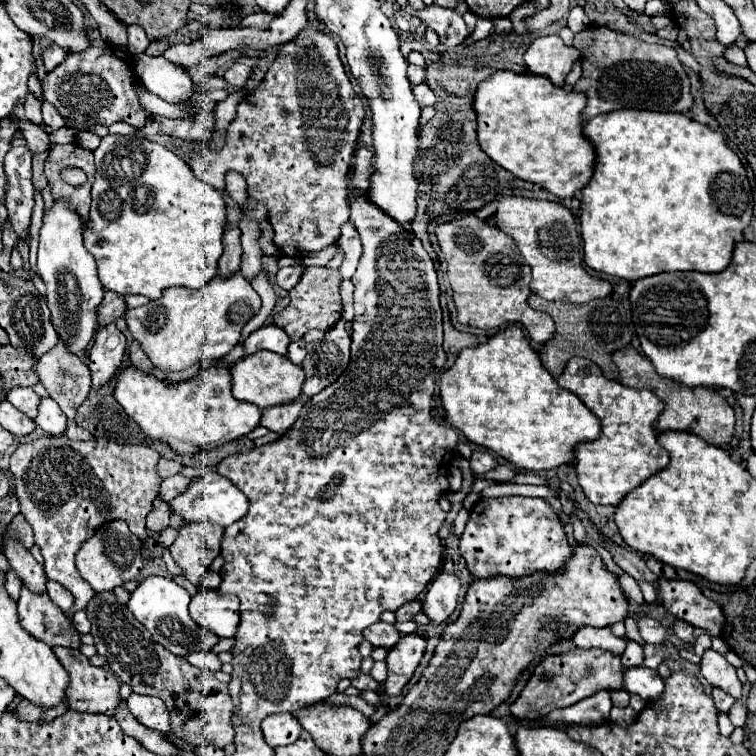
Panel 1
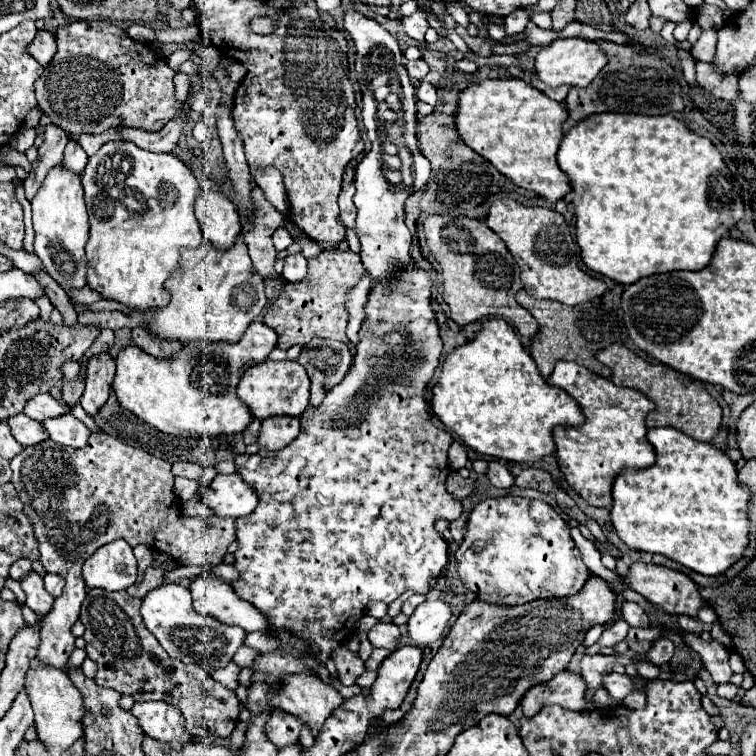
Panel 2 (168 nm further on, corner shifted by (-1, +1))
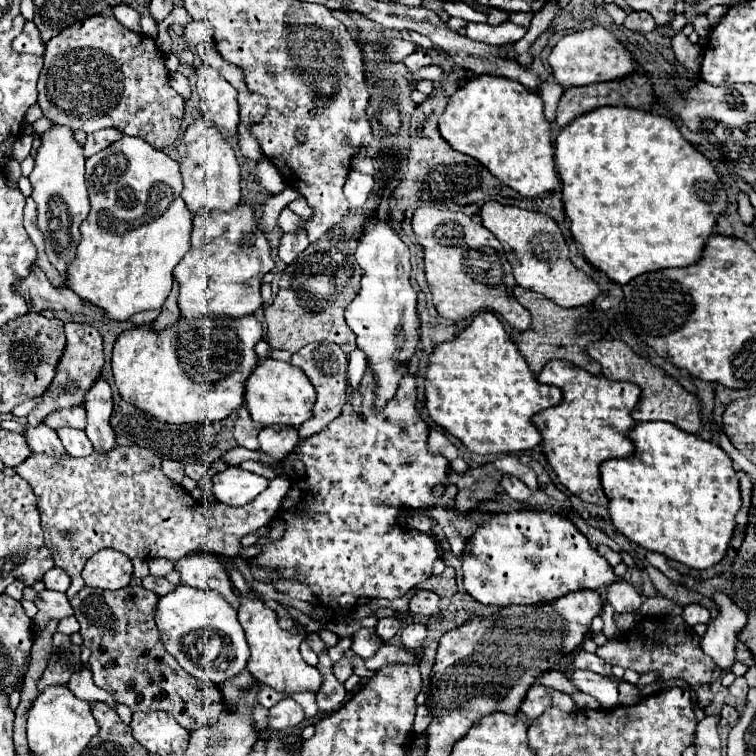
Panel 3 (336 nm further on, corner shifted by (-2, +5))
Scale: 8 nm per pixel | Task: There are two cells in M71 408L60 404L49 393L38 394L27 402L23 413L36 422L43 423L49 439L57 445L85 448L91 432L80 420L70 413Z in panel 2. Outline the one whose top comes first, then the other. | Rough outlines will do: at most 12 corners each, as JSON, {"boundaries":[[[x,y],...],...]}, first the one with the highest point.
{"boundaries":[[[49,393],[27,402],[23,413],[36,422],[69,414]],[[73,414],[43,422],[57,445],[85,448],[91,432]]]}

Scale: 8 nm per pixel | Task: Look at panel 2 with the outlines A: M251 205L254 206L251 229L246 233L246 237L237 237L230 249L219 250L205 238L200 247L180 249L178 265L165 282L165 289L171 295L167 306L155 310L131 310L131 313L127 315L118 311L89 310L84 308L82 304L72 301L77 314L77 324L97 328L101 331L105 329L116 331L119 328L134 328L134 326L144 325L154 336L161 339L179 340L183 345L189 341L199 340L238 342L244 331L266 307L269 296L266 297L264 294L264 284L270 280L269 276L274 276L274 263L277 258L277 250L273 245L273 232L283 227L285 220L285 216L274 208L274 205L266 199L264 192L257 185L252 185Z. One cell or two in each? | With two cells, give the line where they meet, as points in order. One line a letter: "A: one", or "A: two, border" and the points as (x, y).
A: two, border (243, 237), (242, 241), (246, 246), (253, 267), (267, 280)

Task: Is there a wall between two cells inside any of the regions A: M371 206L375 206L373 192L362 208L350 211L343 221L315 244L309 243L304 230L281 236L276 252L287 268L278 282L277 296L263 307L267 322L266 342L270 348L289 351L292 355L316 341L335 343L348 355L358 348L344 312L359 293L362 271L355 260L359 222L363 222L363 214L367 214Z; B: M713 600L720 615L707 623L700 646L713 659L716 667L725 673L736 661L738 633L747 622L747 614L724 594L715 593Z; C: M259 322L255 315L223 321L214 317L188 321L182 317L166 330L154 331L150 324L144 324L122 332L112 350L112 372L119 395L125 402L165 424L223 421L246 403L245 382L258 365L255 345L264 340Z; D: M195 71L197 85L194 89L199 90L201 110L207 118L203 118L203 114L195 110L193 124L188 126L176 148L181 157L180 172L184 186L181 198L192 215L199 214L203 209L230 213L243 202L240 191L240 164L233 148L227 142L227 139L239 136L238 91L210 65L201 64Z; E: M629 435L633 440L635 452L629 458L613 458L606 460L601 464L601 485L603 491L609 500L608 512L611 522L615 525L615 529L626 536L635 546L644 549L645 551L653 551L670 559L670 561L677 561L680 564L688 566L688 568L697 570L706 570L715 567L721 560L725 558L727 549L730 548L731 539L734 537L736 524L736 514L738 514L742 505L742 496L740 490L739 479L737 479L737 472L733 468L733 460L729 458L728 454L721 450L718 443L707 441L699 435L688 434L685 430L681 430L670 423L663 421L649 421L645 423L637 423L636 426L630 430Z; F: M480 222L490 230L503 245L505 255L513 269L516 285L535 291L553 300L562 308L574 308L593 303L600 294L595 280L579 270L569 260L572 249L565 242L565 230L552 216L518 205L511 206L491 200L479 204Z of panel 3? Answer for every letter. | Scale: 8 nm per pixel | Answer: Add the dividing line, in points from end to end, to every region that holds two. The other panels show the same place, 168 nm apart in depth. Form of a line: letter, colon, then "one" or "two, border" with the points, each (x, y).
A: two, border (309, 243), (298, 255), (287, 265)
B: one
C: one
D: two, border (206, 118), (217, 128), (226, 139)
E: one
F: one

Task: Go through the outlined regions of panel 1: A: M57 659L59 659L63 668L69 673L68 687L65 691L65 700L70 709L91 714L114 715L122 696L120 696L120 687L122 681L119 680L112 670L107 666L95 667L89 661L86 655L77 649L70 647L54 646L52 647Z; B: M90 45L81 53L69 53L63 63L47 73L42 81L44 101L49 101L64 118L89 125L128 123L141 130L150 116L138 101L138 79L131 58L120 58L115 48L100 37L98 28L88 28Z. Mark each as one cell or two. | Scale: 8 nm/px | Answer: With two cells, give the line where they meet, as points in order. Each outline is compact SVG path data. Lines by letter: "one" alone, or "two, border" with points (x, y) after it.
A: one
B: one

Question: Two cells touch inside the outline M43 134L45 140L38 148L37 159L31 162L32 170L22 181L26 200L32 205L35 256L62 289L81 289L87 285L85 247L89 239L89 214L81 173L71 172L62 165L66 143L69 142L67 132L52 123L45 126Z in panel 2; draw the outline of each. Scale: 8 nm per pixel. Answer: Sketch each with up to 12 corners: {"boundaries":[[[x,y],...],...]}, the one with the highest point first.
{"boundaries":[[[53,123],[22,181],[32,201],[48,171],[62,163],[67,132]],[[58,164],[31,201],[35,256],[62,289],[87,285],[81,173]]]}

